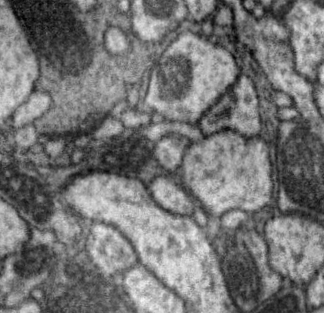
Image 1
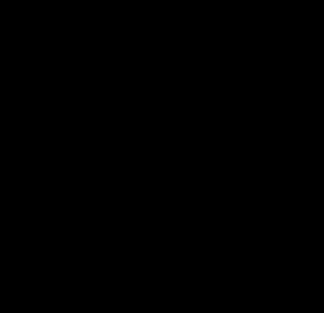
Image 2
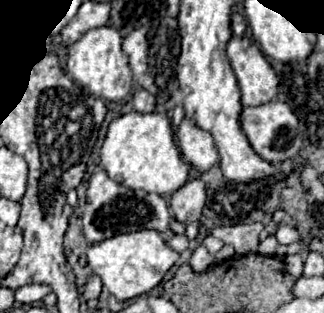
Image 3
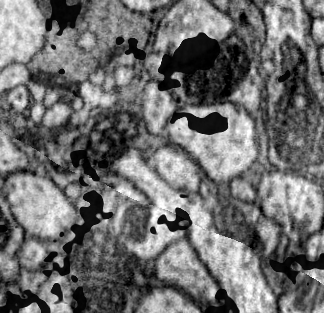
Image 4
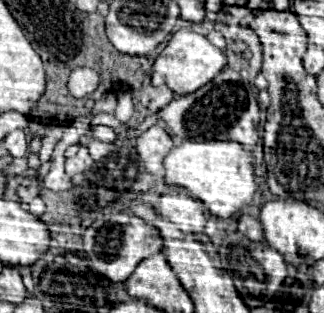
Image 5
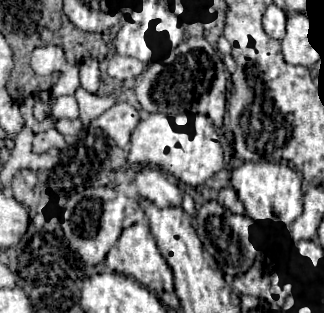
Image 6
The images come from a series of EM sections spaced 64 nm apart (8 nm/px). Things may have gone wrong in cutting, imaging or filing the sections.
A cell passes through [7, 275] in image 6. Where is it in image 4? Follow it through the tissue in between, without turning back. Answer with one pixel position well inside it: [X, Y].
[33, 252]

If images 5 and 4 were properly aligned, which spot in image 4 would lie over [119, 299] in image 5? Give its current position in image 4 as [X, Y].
[146, 282]

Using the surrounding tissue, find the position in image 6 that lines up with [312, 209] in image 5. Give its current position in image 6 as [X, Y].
[285, 169]

